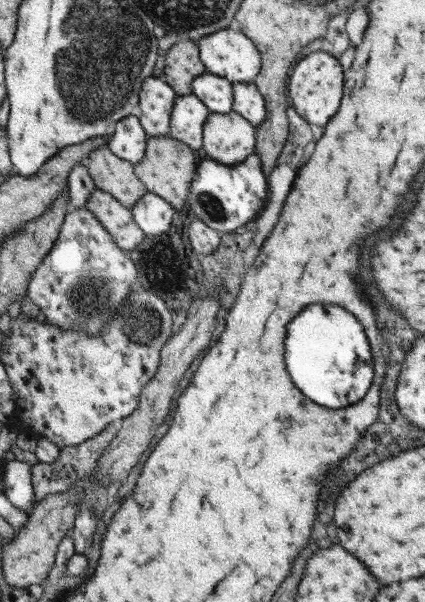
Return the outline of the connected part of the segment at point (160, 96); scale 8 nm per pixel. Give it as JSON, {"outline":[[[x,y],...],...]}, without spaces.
{"outline":[[[148,77],[138,92],[138,104],[141,114],[138,120],[150,137],[170,135],[170,114],[178,94],[165,81],[157,77]]]}

